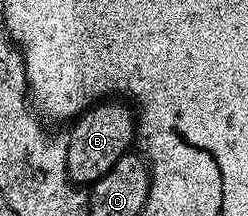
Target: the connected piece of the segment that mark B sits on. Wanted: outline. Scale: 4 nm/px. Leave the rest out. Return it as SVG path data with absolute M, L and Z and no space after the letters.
M99 101L77 116L72 126L74 128L70 135L65 136L65 141L68 173L75 185L92 185L104 177L104 173L108 173L108 169L112 169L112 165L116 165L116 161L120 161L120 157L127 154L136 143L136 115L122 101Z

